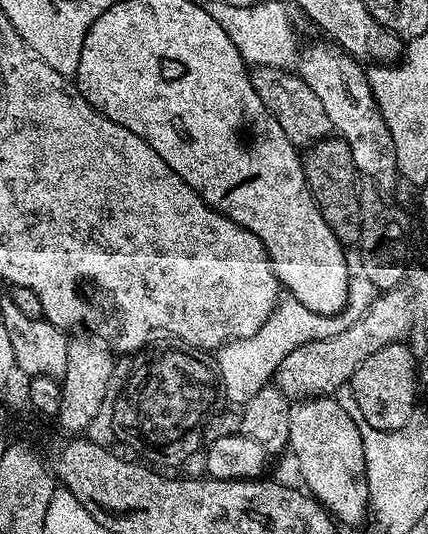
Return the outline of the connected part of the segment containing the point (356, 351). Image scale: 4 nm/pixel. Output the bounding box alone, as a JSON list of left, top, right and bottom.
[274,288,412,399]

